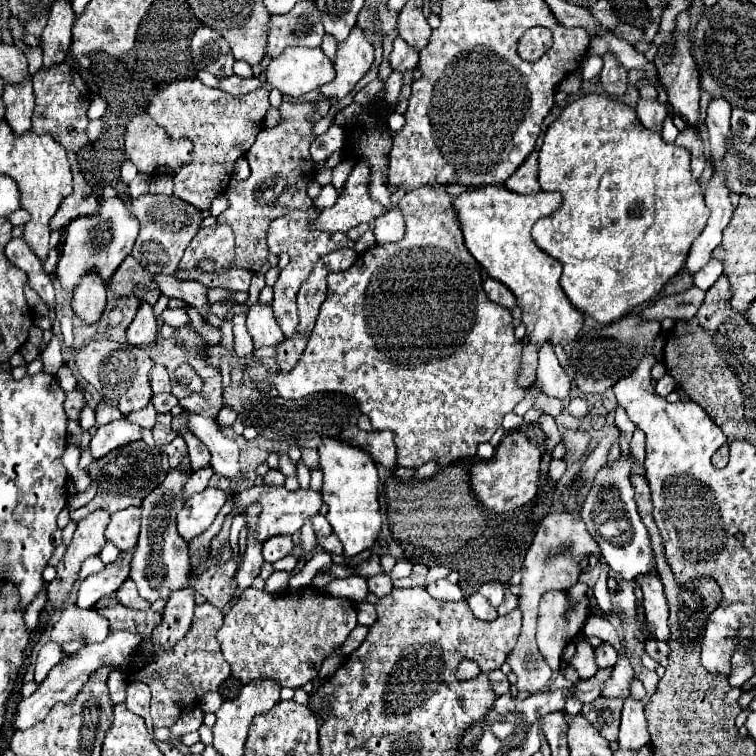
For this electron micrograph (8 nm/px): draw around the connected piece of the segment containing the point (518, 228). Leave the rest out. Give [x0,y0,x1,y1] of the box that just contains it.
[454,185,584,345]

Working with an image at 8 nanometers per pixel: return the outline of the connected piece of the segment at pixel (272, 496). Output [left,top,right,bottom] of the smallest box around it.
[234,485,322,541]

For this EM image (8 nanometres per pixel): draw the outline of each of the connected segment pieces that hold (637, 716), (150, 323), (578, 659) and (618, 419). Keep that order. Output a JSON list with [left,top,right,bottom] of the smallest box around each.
[[618,699,650,749],[126,303,158,345],[560,641,598,679],[615,405,636,433]]

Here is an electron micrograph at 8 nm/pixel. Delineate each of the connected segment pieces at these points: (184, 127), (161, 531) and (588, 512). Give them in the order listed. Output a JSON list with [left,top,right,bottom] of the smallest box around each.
[[148,79,268,211],[130,467,190,603],[582,451,658,581]]

